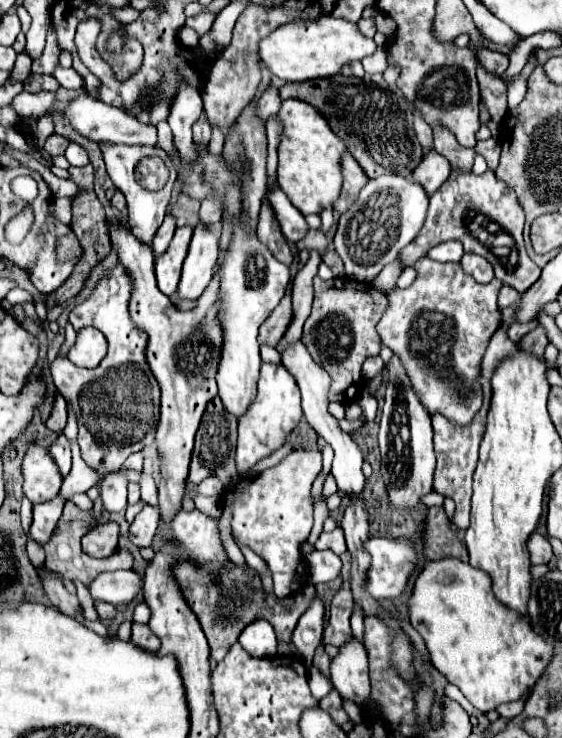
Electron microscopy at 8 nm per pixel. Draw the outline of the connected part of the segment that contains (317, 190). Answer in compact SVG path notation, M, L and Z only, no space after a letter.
M283 100L281 110L275 118L283 126L281 142L279 142L279 166L277 166L277 182L281 190L287 194L291 204L303 214L319 214L323 208L331 206L341 190L341 168L339 160L345 152L345 144L333 134L327 120L321 114L301 100Z

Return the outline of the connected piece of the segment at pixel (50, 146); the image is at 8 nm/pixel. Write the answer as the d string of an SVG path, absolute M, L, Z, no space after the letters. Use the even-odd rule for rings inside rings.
M51 134L45 142L45 150L51 154L51 156L59 156L65 152L65 148L69 146L69 138L63 138L63 136L57 136L57 134Z

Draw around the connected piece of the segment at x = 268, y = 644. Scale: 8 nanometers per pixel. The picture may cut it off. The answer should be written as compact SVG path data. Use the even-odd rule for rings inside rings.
M257 618L245 626L245 630L239 636L239 644L243 646L245 652L257 658L263 658L263 656L273 658L277 648L277 638L275 638L273 626L267 620Z

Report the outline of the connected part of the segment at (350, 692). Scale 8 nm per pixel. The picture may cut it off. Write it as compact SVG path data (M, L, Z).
M351 636L339 648L339 654L331 660L331 682L341 698L355 704L363 704L367 700L371 686L363 642Z

